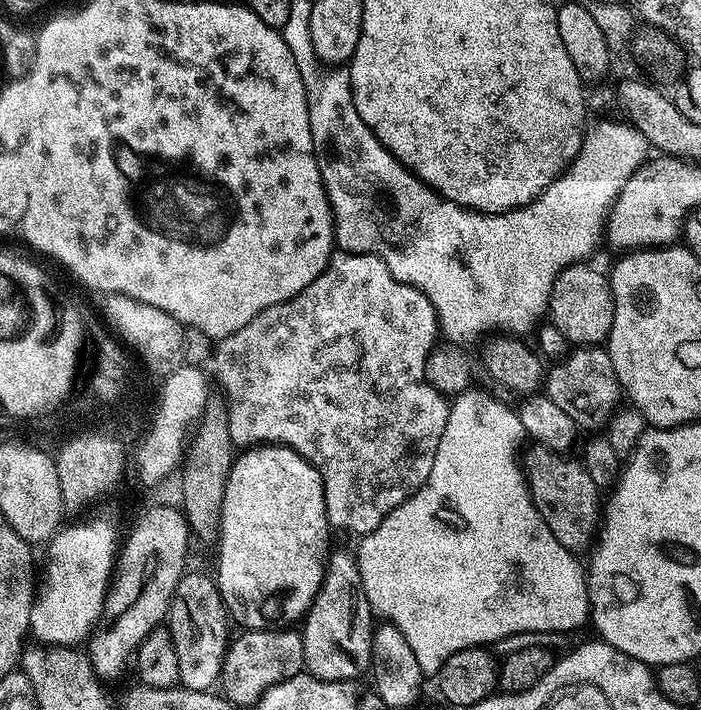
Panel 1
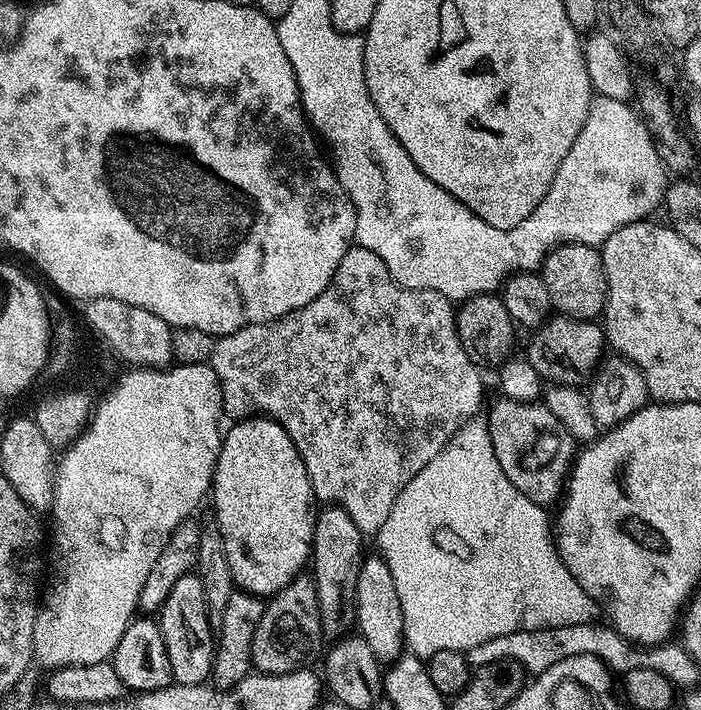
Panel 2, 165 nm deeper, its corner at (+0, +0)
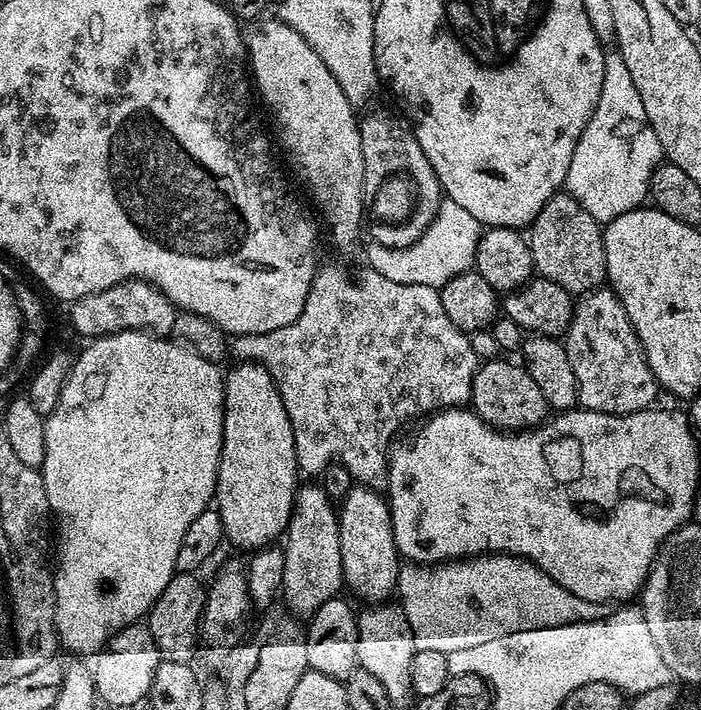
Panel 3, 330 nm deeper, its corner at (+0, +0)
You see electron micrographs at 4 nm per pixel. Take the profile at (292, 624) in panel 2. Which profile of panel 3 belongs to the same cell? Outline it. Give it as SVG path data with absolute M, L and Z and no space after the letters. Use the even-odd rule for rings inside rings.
M304 482L297 487L296 501L290 514L290 522L282 537L282 547L286 558L286 570L282 573L282 604L297 618L311 618L322 606L322 602L337 599L339 588L344 584L342 570L342 542L338 542L340 518L337 505L328 497L326 490L319 483Z

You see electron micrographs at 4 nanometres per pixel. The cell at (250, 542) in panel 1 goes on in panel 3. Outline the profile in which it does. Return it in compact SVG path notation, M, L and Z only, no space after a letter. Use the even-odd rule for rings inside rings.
M240 362L237 368L227 369L224 377L224 437L216 479L214 507L220 513L227 543L236 548L267 548L283 537L292 507L296 501L298 469L296 443L286 406L276 388L274 378L260 364Z

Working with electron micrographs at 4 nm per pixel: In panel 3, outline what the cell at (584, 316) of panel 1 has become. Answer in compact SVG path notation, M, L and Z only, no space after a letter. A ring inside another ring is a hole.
M557 194L542 206L538 218L527 229L528 245L532 255L532 267L543 279L558 282L562 290L571 292L573 297L579 298L585 292L595 292L608 279L606 270L606 250L604 249L604 230L601 224L586 210L573 196Z

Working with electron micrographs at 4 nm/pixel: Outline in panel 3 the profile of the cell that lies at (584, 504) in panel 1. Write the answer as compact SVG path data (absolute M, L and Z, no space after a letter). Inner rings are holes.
M493 358L479 365L472 383L471 411L480 416L492 428L505 432L531 430L549 419L548 400L542 398L542 390L534 383L534 378L524 368L523 363L511 364L511 359Z

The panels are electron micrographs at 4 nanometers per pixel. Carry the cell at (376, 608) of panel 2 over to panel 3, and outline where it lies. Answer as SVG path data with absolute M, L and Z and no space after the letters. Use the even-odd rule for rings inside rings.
M353 486L339 501L338 515L338 542L342 542L342 570L346 588L358 599L365 600L365 605L385 603L391 597L388 595L397 591L402 567L402 557L394 542L387 499L377 489Z

